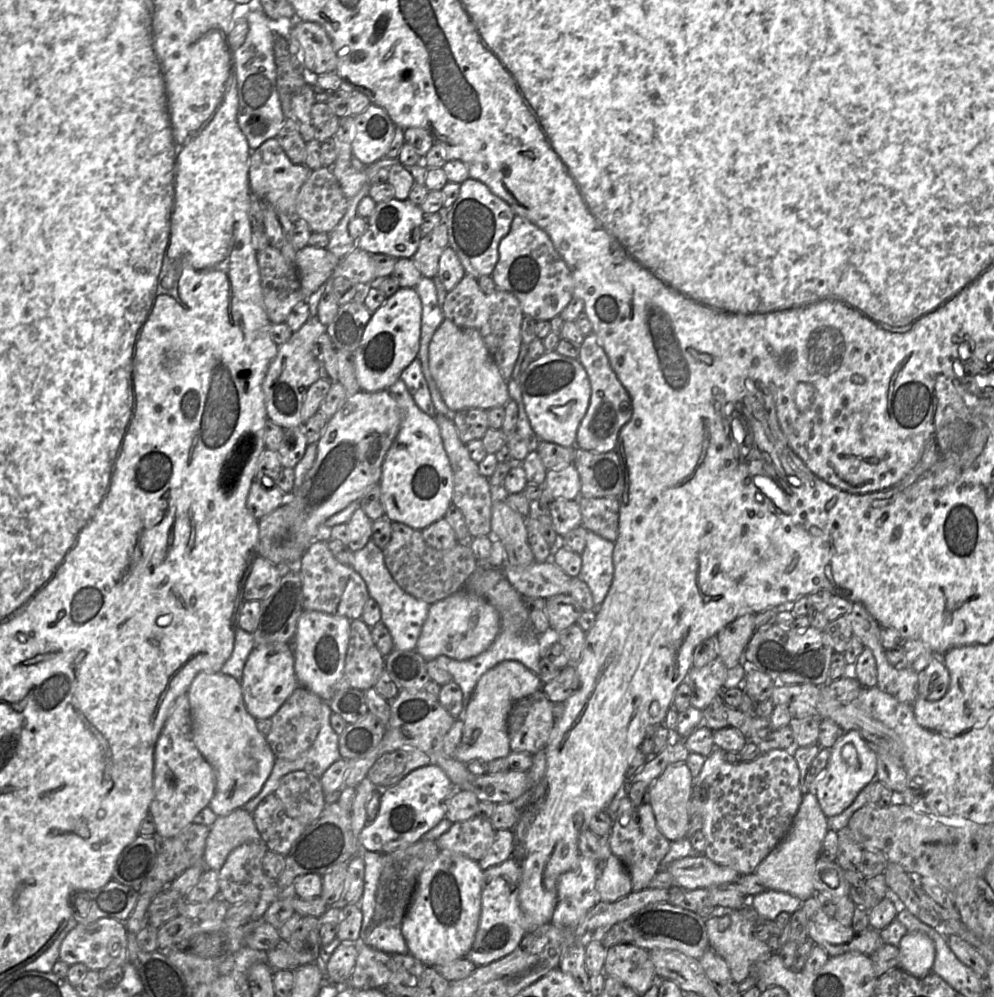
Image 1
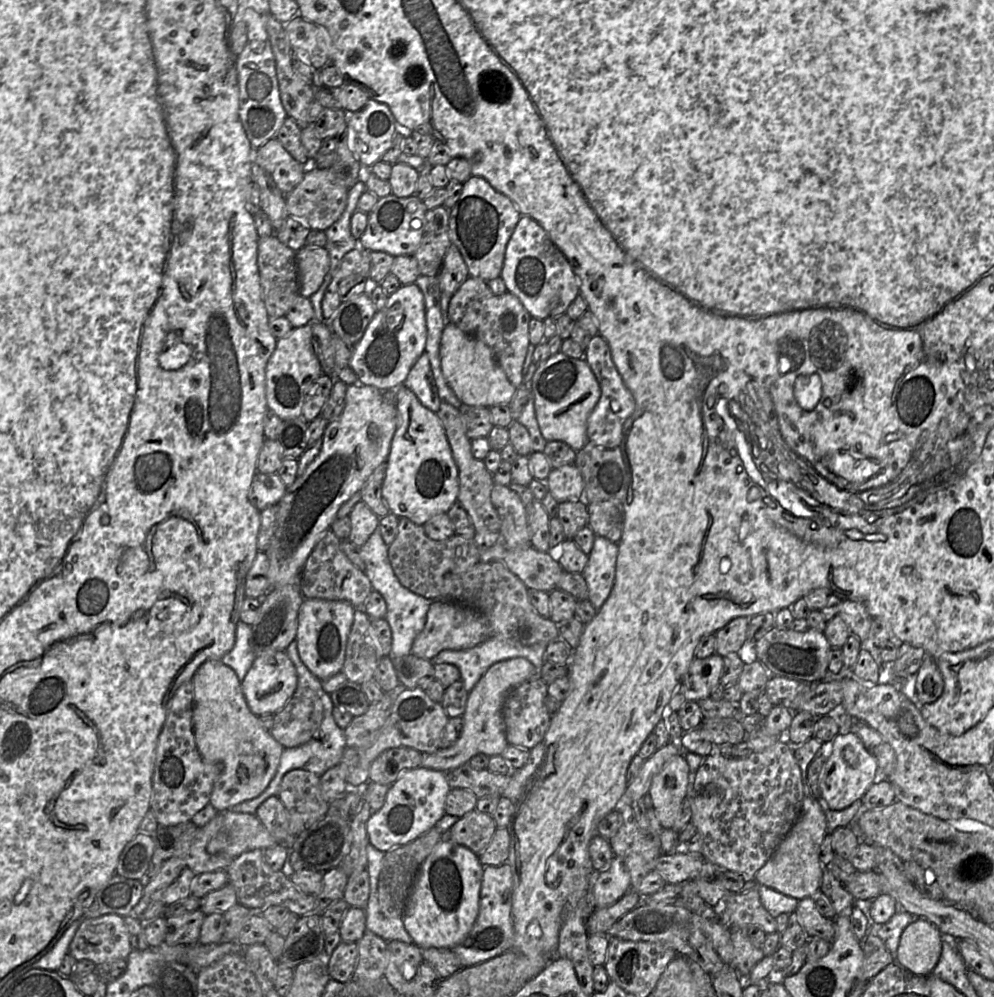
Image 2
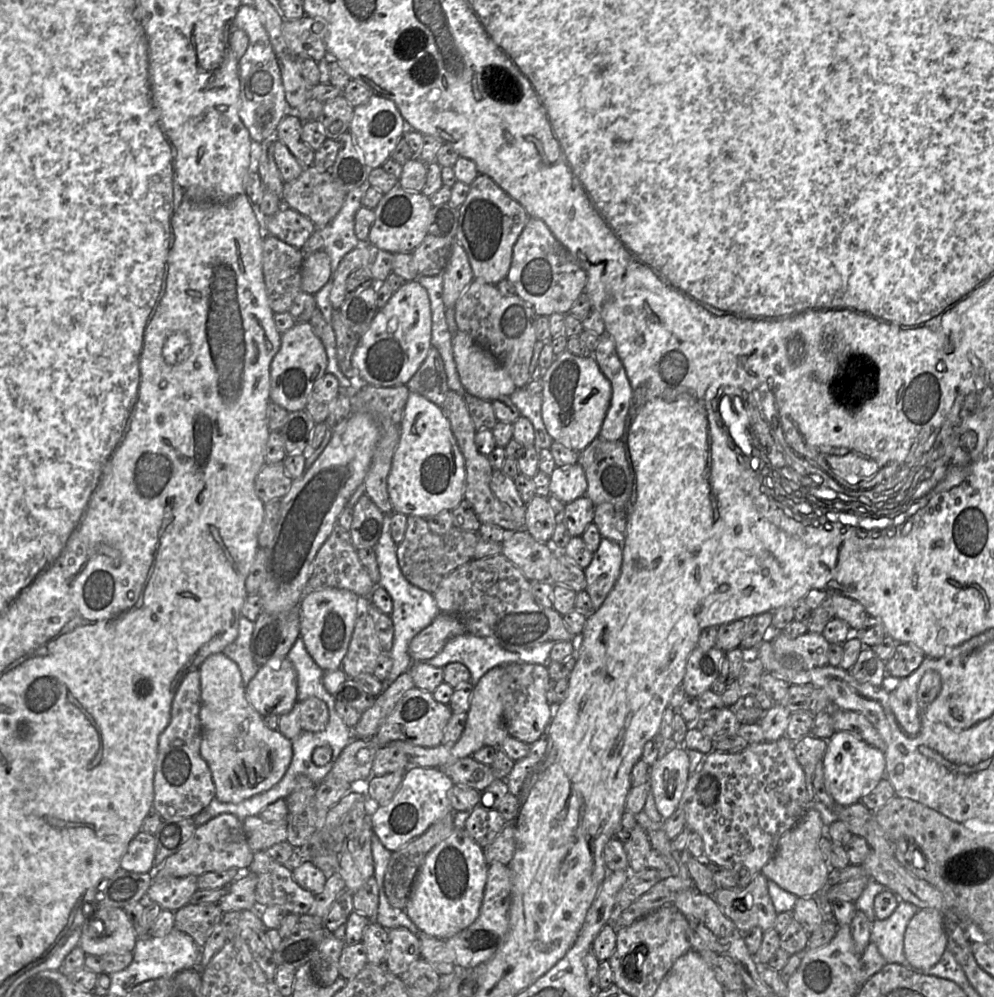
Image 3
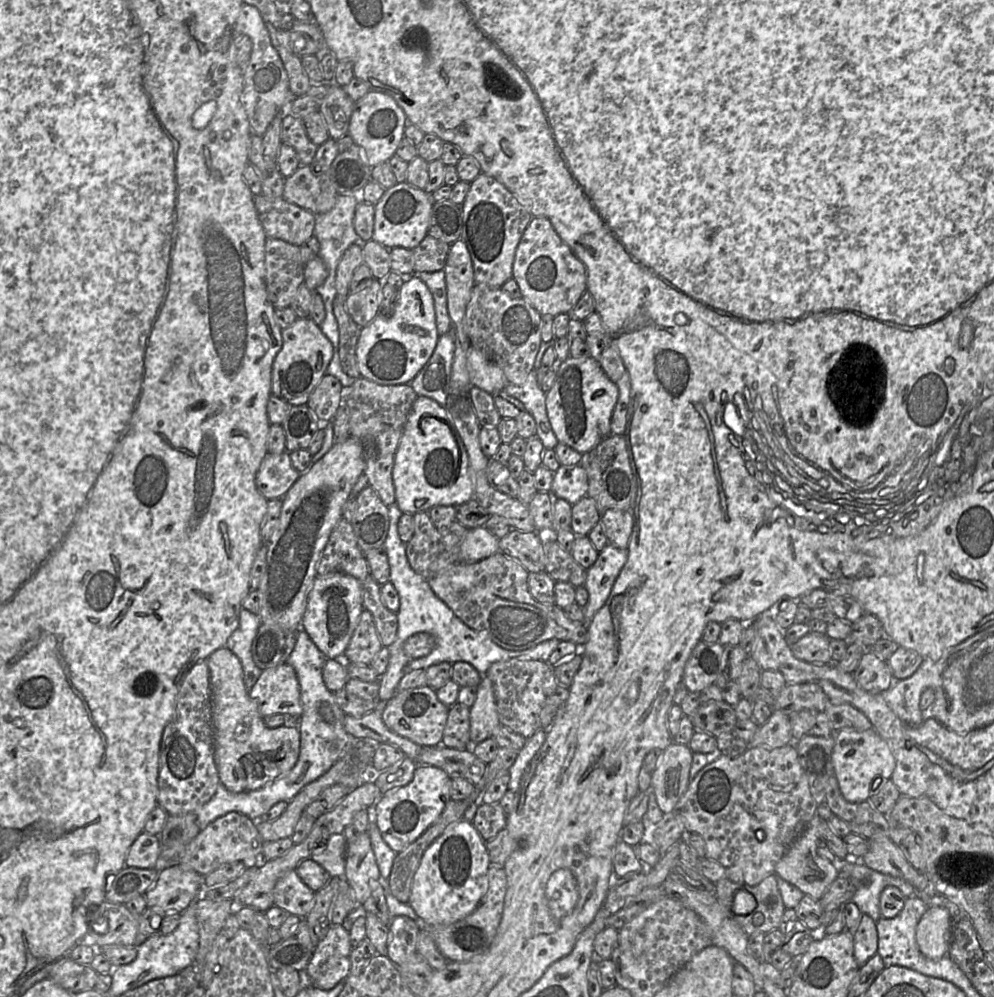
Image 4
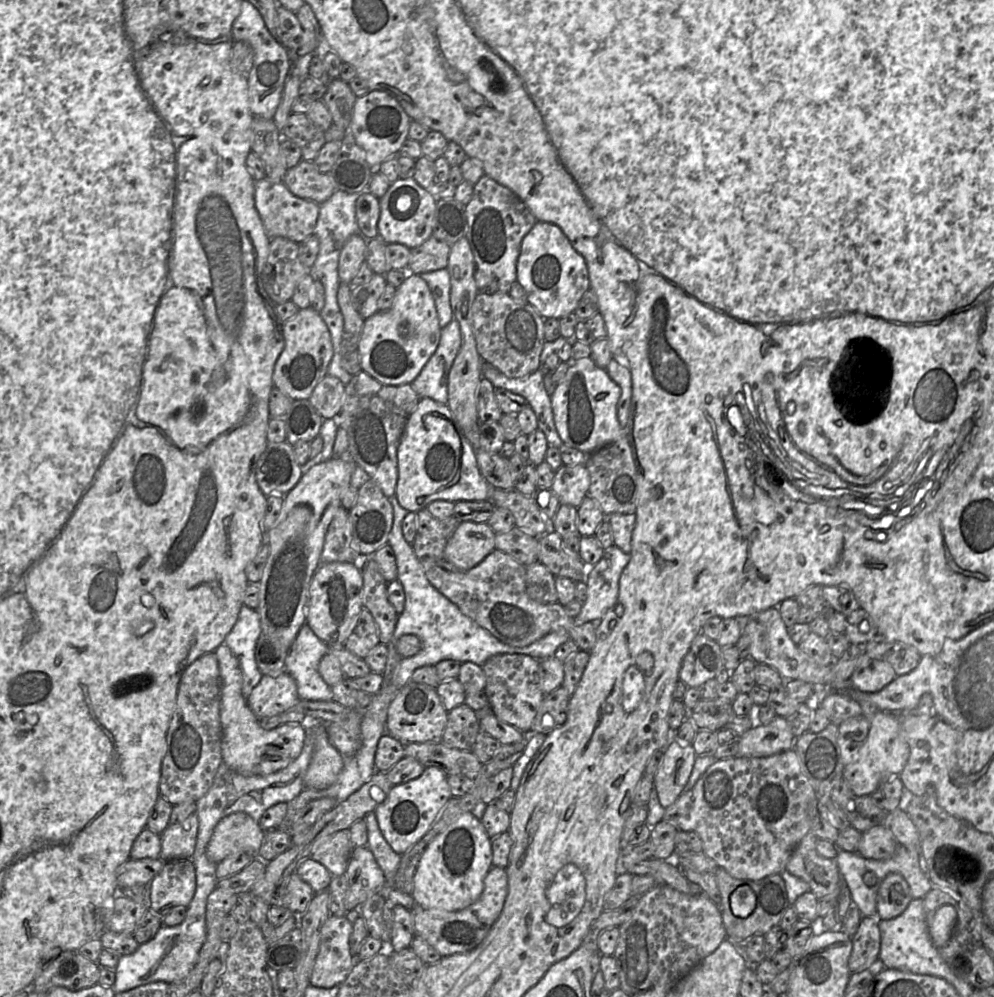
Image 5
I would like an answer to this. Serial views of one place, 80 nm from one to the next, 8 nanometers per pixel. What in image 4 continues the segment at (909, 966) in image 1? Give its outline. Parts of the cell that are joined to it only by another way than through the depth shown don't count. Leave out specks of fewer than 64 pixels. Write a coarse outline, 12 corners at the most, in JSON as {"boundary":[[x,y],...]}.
{"boundary":[[929,906],[916,927],[920,952],[948,954],[951,918]]}

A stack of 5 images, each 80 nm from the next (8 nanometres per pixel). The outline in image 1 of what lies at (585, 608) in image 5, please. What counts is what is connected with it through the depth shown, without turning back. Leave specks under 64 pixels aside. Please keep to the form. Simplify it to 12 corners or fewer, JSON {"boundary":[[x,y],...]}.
{"boundary":[[587,532],[578,577],[596,608],[612,584],[613,541]]}

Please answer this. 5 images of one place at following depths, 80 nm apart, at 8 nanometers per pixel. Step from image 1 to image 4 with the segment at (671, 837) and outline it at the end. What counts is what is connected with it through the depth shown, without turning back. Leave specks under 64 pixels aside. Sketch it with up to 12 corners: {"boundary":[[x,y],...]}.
{"boundary":[[672,742],[651,773],[651,790],[670,815],[687,790],[693,752]]}

